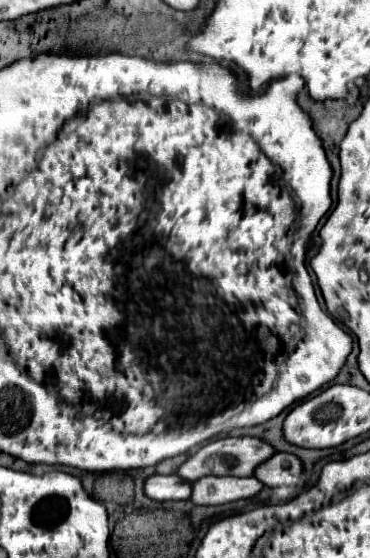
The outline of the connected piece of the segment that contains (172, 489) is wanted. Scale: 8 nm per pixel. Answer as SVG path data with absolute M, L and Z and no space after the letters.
M150 475L144 481L144 495L152 501L180 501L190 499L192 485L178 475Z

